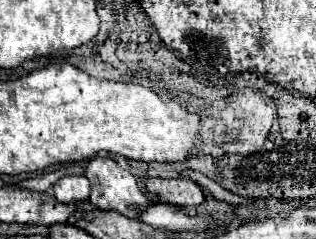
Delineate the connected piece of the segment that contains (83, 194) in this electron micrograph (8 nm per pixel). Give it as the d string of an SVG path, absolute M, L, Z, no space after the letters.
M68 175L54 183L54 197L60 203L72 203L88 199L90 195L90 181L80 175Z

